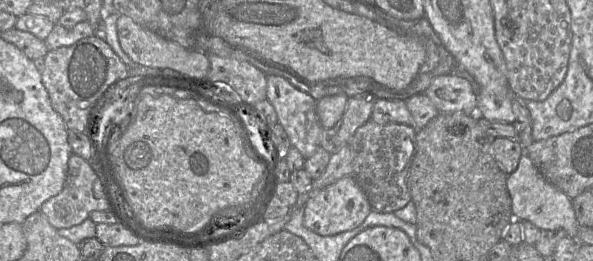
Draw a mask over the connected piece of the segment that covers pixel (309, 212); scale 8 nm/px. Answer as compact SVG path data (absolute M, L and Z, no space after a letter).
M352 175L314 193L304 205L304 225L321 236L336 235L358 227L371 212L370 203Z

